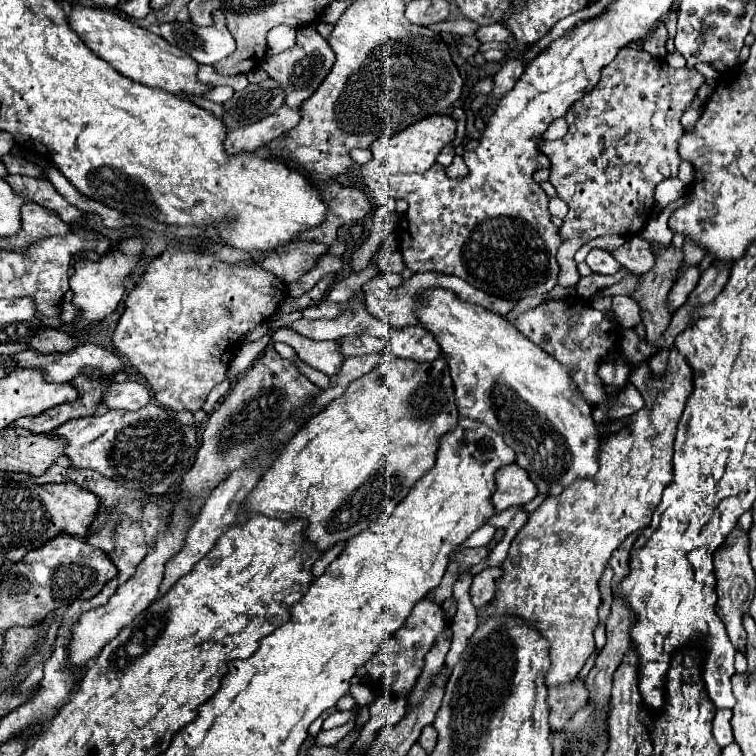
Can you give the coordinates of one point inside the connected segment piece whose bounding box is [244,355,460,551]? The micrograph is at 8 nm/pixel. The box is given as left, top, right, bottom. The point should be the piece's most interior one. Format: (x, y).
(356, 459)

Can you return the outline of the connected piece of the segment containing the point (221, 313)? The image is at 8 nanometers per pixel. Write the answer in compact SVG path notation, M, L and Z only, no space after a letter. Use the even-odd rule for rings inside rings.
M178 245L176 249L168 249L152 259L152 263L142 273L140 283L126 295L126 309L118 321L112 341L114 347L130 361L130 365L146 377L154 389L158 405L172 411L190 409L194 413L204 405L212 387L226 379L228 363L234 359L236 349L240 347L240 335L266 321L286 297L286 283L272 273L262 271L260 267L232 267L228 263L216 261L212 255L204 255L192 247ZM228 309L232 315L226 315Z

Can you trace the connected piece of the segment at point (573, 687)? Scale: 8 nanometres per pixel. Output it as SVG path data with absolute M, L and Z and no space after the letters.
M574 679L570 685L550 687L548 689L548 707L550 707L550 729L560 733L570 717L588 703L588 691L582 679Z

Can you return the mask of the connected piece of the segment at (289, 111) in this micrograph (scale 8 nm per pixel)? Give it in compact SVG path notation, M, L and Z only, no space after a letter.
M282 105L272 115L264 117L262 121L256 121L252 125L234 129L226 137L226 151L238 153L238 151L256 151L258 147L270 143L272 139L280 137L282 133L290 131L300 121L300 109Z

